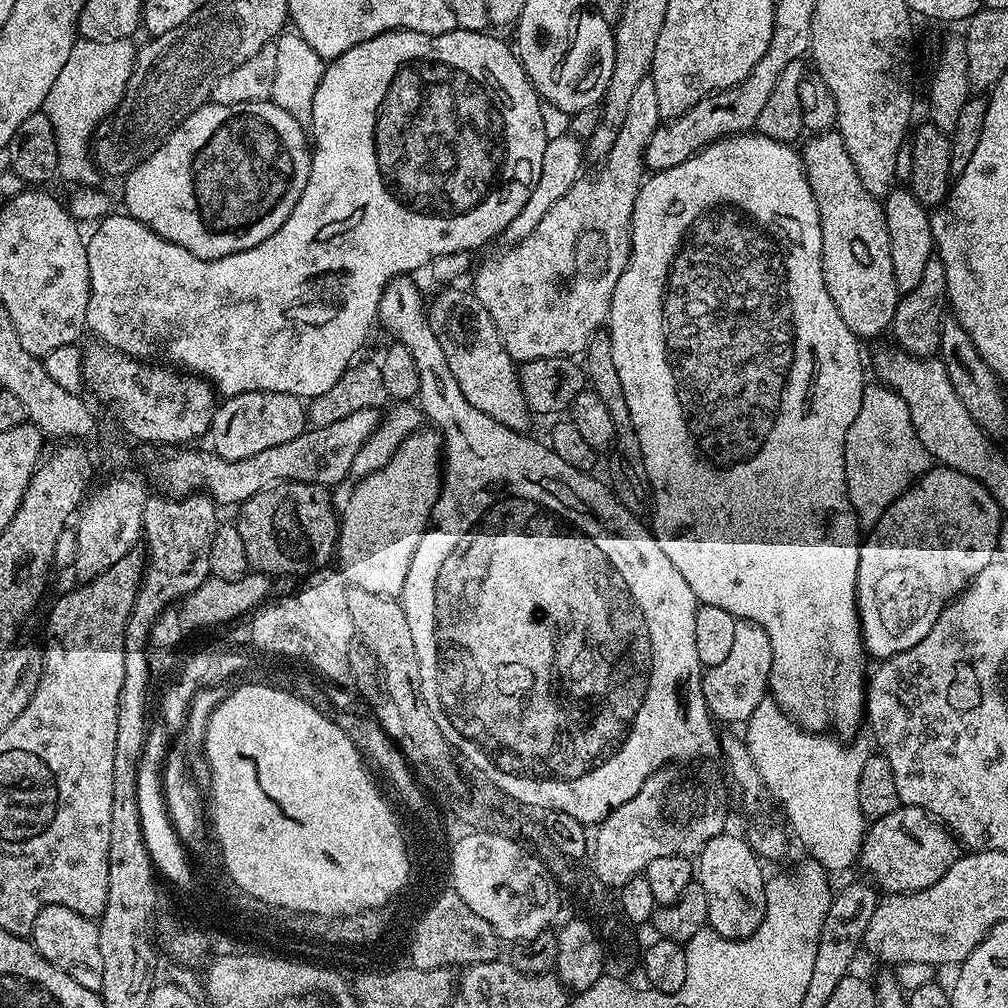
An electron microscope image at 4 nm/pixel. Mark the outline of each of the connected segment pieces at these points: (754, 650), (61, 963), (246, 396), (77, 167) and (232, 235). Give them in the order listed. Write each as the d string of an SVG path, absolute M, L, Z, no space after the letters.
M737 620L734 629L734 642L727 657L703 673L706 706L717 721L725 720L728 726L747 722L750 714L754 714L756 707L769 695L768 679L772 669L770 638L766 630L749 620Z
M46 906L34 918L32 945L58 970L70 974L74 982L86 986L86 990L99 992L102 986L102 950L98 946L99 923L95 919L78 914L66 906Z
M243 392L227 397L217 407L210 429L210 448L227 460L241 460L250 458L250 454L262 454L270 446L282 446L282 442L298 438L305 430L306 404L301 397L281 392Z
M77 39L75 46L70 50L70 58L66 58L66 66L62 66L62 74L54 78L54 86L50 86L50 94L46 94L42 110L54 126L61 177L81 180L84 184L92 184L96 176L98 177L98 169L90 155L90 149L98 129L120 105L126 82L130 82L138 51L137 45L132 43L131 39Z
M271 100L246 102L234 106L207 103L194 110L172 131L164 144L154 150L133 172L123 177L124 204L127 215L150 226L154 234L174 242L190 254L217 260L238 254L266 242L290 218L312 165L310 140L305 125L300 124L282 106Z

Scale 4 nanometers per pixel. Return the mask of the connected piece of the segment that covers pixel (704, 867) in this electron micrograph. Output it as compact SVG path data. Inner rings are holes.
M731 831L719 832L702 850L694 860L694 876L706 890L706 906L708 907L707 927L713 928L723 940L744 940L762 926L762 918L766 914L766 875L760 867L762 861L748 845L743 835L731 836Z

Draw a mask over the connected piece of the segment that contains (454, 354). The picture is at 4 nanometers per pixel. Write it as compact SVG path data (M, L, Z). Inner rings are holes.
M460 286L445 287L441 291L444 293L433 304L432 302L430 304L432 329L446 354L446 366L450 366L450 371L458 381L458 390L462 390L462 394L466 394L466 402L470 402L470 406L482 410L482 414L490 414L490 418L494 418L494 422L502 422L516 432L524 432L527 429L530 409L522 394L517 361L513 360L511 354L506 350L506 346L498 334L498 326L494 326L490 314L486 314L486 306L482 306L482 302L478 302L475 291L463 292L462 289L456 287Z

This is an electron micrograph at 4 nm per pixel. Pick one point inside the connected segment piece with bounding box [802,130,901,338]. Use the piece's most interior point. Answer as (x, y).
(856, 267)

